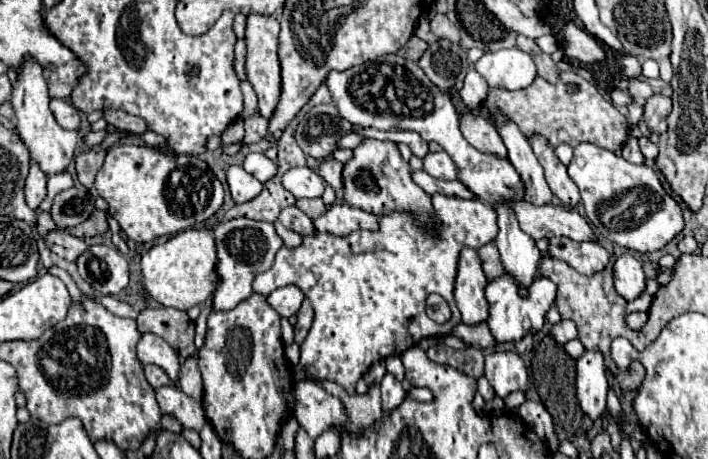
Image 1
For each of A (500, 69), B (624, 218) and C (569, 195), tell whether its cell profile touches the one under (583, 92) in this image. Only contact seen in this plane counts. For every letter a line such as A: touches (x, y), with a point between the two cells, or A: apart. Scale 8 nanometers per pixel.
A: touches (514, 90)
B: touches (598, 146)
C: touches (543, 137)

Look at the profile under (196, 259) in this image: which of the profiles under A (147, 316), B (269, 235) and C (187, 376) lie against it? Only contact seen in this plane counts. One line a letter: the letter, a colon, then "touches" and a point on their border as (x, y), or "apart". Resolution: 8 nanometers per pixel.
A: touches (172, 306)
B: touches (215, 261)
C: apart

